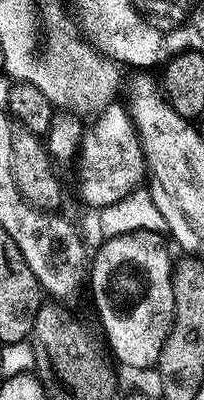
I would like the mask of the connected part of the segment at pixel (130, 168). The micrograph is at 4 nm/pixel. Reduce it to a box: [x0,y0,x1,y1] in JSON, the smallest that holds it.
[81,100,145,208]

